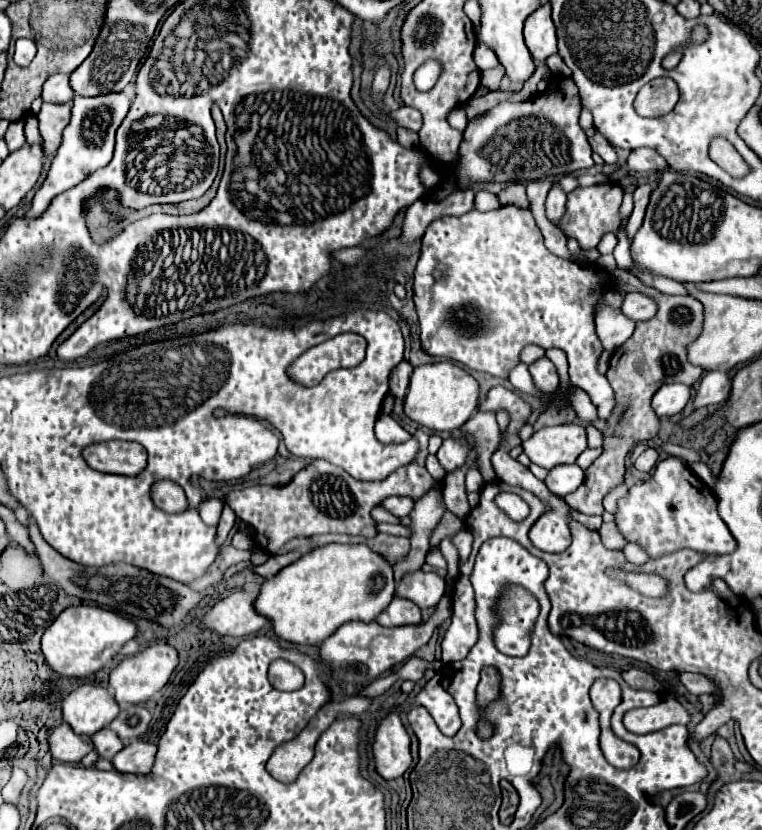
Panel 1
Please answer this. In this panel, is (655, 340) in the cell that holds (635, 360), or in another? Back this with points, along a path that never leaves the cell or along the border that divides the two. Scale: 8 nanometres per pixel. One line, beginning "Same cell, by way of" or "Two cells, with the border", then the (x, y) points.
Same cell, by way of (639, 342)

